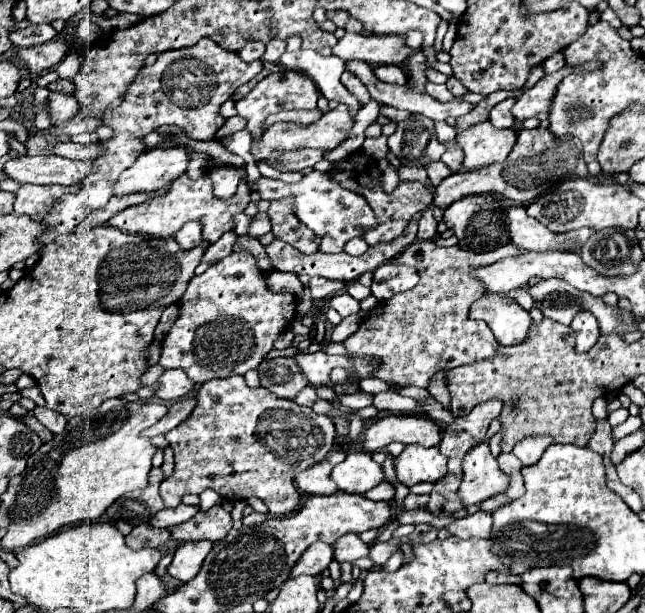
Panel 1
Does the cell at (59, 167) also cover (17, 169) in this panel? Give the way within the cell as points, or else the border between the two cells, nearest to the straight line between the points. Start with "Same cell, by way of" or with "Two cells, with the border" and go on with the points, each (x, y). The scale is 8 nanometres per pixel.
Same cell, by way of (35, 168)

